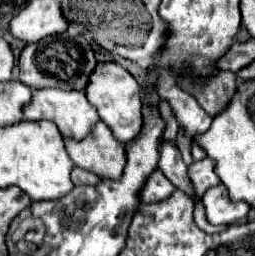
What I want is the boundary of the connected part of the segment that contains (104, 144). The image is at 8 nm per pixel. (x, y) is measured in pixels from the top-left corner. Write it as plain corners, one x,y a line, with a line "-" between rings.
99,121
81,141
65,137
65,149
73,163
81,169
93,171
95,175
109,179
119,179
123,175
123,145
115,141
111,129
103,121

